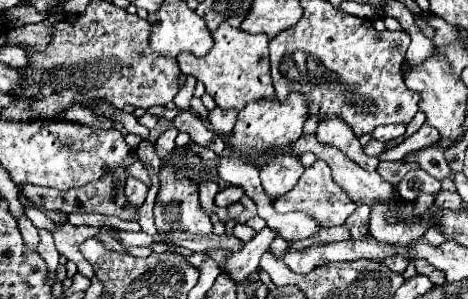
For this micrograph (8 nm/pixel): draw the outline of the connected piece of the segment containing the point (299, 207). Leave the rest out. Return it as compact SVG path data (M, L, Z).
M319 159L311 167L307 167L305 173L301 175L301 179L297 181L297 185L291 191L287 191L287 195L281 195L279 199L275 199L273 205L281 213L287 213L287 211L305 211L321 227L343 225L347 221L347 217L355 211L355 203L351 203L351 199L347 199L347 195L343 195L343 189L331 179L331 171L329 171L327 163L323 163Z

